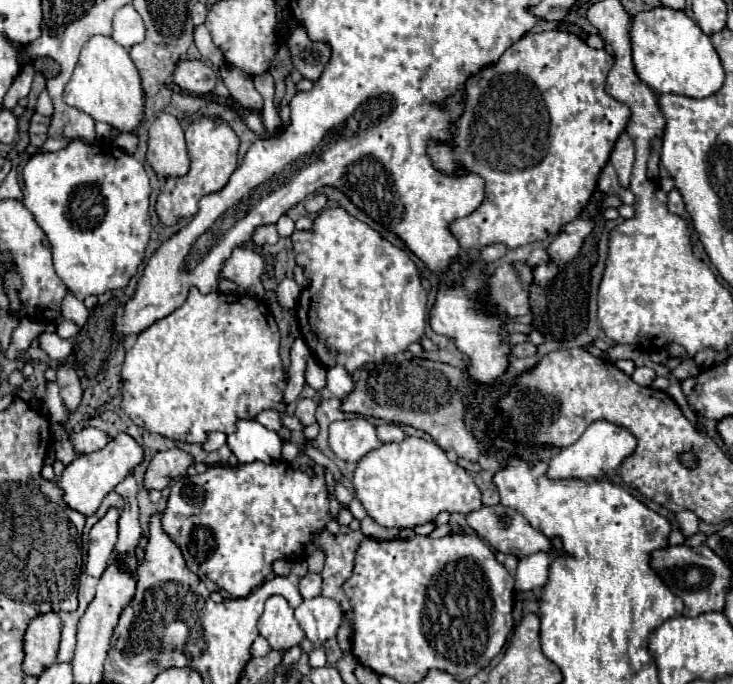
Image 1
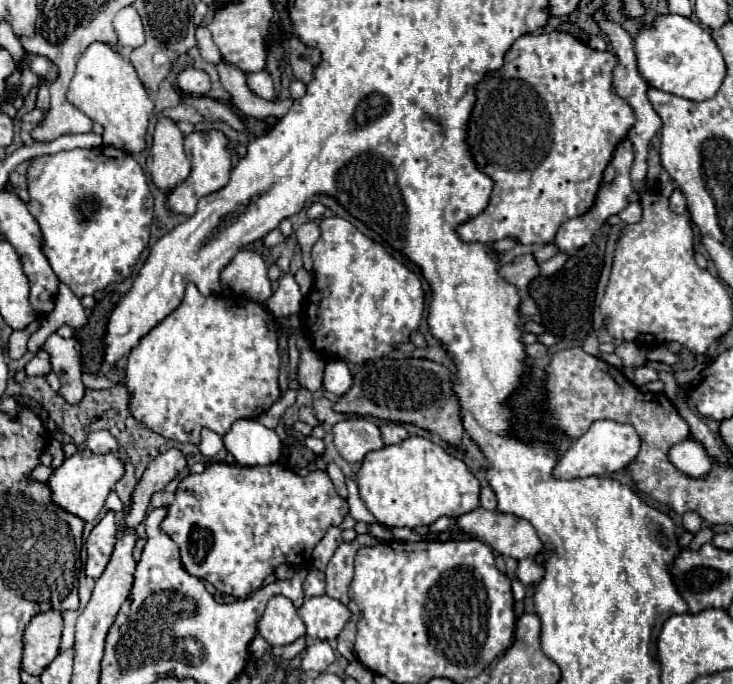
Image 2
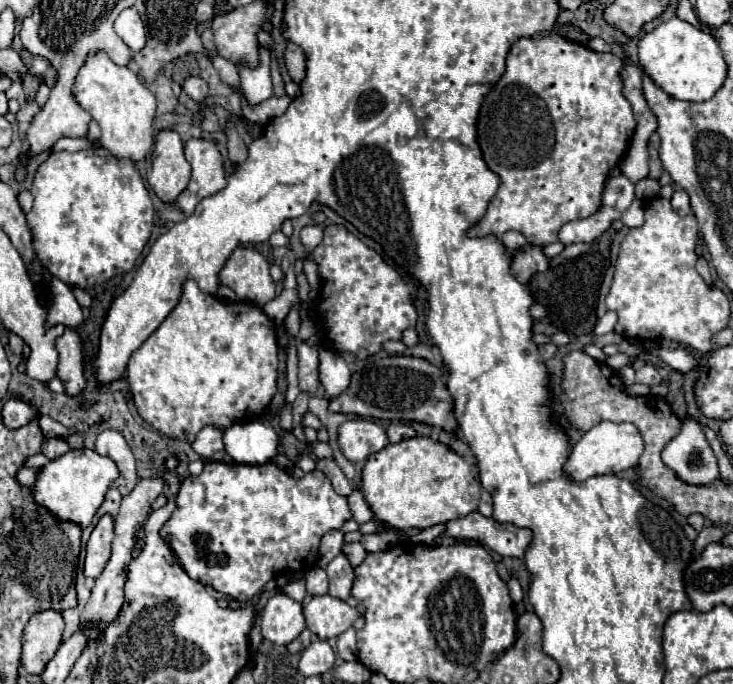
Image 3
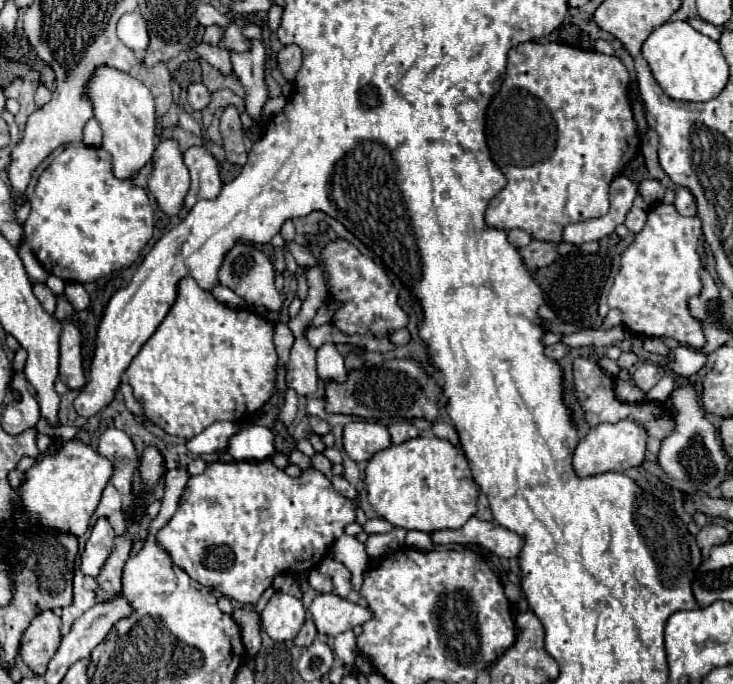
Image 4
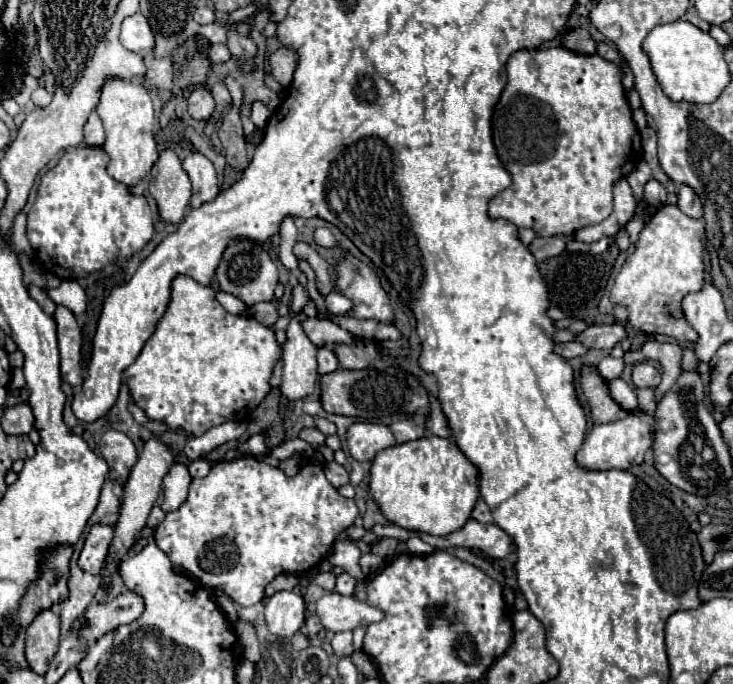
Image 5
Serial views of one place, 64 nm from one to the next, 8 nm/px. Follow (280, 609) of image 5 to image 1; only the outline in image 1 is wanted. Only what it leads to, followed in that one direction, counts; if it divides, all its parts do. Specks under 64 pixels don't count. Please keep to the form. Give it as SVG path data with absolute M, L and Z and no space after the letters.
M270 596L266 600L266 610L258 620L258 630L276 650L298 646L304 638L304 630L294 618L294 610L282 596Z

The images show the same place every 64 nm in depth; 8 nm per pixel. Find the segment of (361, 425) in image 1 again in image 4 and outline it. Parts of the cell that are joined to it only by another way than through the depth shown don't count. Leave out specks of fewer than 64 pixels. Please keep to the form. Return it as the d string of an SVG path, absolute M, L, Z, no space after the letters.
M350 422L344 426L344 450L354 462L370 460L376 452L392 446L386 426L370 422Z

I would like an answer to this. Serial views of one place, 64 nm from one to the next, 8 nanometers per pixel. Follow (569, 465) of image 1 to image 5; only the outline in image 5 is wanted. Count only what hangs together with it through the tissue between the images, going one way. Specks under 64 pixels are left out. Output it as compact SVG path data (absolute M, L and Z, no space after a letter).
M636 408L628 412L626 418L622 420L594 426L592 432L586 436L576 460L580 466L588 470L608 470L608 468L630 470L632 466L640 466L644 462L644 456L650 450L652 440L654 440L654 418Z

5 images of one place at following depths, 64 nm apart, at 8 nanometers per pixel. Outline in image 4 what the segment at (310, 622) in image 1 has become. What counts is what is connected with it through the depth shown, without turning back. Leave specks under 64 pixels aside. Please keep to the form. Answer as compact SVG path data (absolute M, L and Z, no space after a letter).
M318 594L310 606L312 620L316 622L318 632L328 636L338 636L354 626L362 626L374 618L374 614L360 604L354 604L336 594Z

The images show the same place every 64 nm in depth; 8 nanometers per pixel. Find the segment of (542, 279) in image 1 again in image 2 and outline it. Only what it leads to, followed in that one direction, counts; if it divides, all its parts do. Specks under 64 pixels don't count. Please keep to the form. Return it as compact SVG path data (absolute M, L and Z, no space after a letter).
M558 252L554 258L550 258L550 260L546 260L546 262L542 262L542 274L544 276L552 276L554 272L558 272L562 266L564 266L564 262L568 260L568 254L566 252Z

